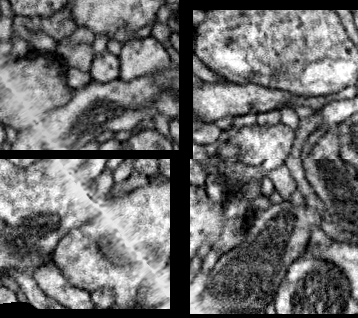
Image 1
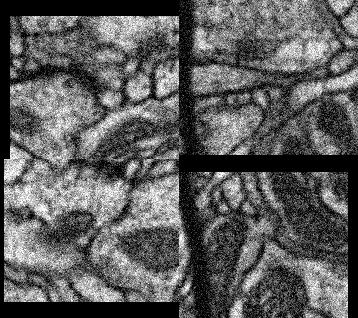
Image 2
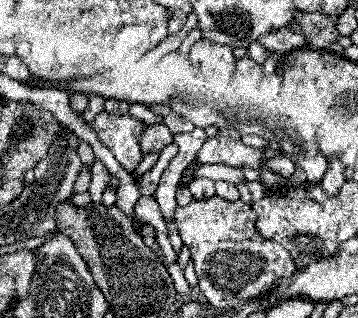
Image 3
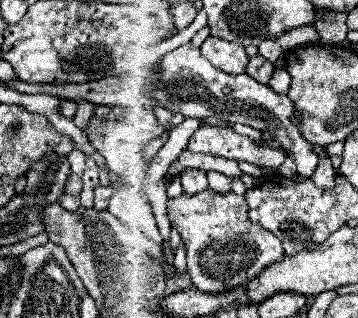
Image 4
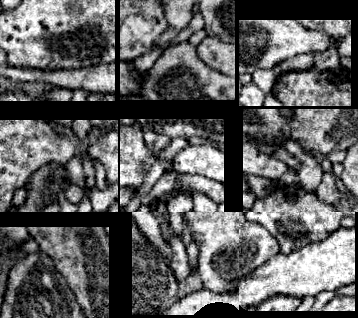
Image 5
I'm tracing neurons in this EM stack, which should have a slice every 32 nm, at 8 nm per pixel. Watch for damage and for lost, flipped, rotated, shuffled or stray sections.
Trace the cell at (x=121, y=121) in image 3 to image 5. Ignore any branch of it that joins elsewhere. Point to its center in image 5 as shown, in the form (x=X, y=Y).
(x=108, y=150)

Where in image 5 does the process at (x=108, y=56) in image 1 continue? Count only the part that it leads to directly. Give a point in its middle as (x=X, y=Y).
(x=252, y=97)

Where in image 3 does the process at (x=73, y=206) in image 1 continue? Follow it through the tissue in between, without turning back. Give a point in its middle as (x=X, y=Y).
(x=313, y=226)

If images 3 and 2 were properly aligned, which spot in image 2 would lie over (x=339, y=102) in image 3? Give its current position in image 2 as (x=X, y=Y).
(x=33, y=119)

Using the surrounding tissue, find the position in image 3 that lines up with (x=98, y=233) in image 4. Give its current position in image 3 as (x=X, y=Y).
(x=108, y=230)

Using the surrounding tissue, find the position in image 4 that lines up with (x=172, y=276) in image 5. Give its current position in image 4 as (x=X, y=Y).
(x=157, y=273)

